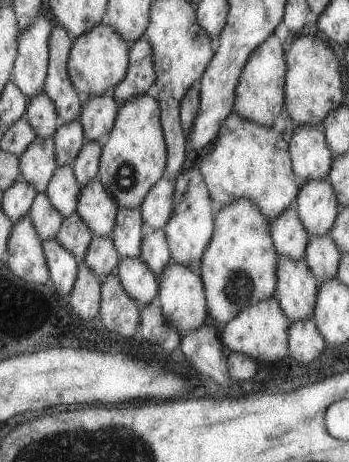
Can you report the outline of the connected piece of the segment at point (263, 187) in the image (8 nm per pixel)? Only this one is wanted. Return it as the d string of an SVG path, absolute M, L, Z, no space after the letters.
M232 111L221 122L217 135L205 147L205 153L198 170L214 203L215 214L226 203L244 197L249 198L271 222L294 204L301 181L293 173L288 143L271 126L259 125Z

